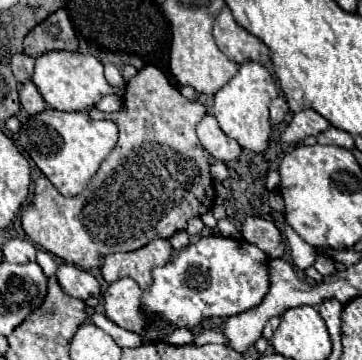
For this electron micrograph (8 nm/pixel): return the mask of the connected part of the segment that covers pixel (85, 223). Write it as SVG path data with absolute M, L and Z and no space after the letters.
M144 66L126 84L124 104L126 110L122 112L106 114L96 108L90 110L92 118L112 120L118 126L120 138L116 148L100 164L86 190L76 198L64 198L50 180L46 180L46 176L40 176L34 182L34 200L22 210L22 228L30 242L84 270L102 266L104 256L110 252L132 252L154 238L170 238L174 232L186 230L186 222L192 216L202 216L214 206L216 192L208 172L208 152L196 136L196 126L206 116L206 108L200 102L186 100L156 66Z

